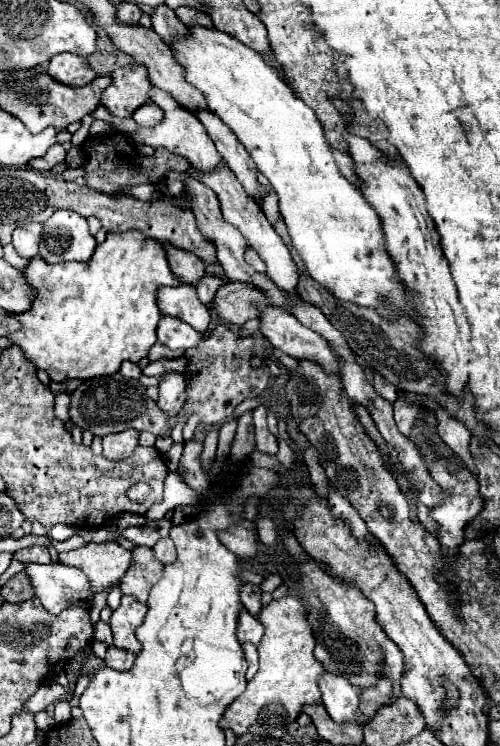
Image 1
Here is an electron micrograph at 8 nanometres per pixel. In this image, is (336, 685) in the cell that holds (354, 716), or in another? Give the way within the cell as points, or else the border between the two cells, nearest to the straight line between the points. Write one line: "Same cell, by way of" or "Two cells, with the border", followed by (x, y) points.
Same cell, by way of (343, 712)

